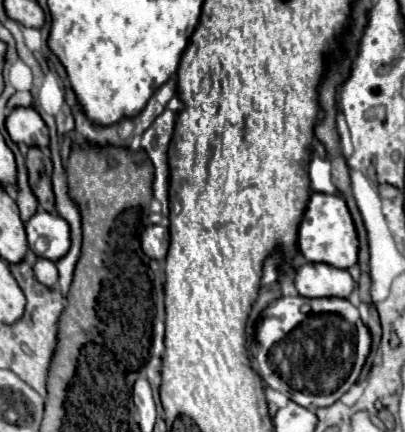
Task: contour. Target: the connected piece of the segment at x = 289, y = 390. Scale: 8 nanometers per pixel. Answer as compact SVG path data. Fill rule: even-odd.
M282 296L268 306L260 316L256 340L256 360L264 382L304 408L334 404L340 396L330 394L342 384L348 384L348 378L352 378L352 384L358 380L372 346L370 332L360 320L358 308L352 306L350 300L310 300L304 296ZM304 304L312 306L310 314L300 312Z

